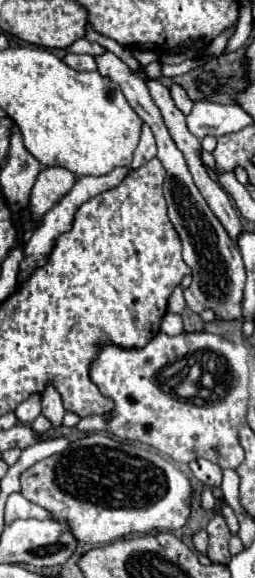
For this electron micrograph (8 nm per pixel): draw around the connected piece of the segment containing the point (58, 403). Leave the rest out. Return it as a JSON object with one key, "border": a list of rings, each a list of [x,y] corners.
{"border":[[[46,384],[44,392],[42,392],[42,414],[52,422],[52,426],[60,426],[64,412],[66,410],[62,406],[62,398],[60,398],[58,390],[52,384]]]}

